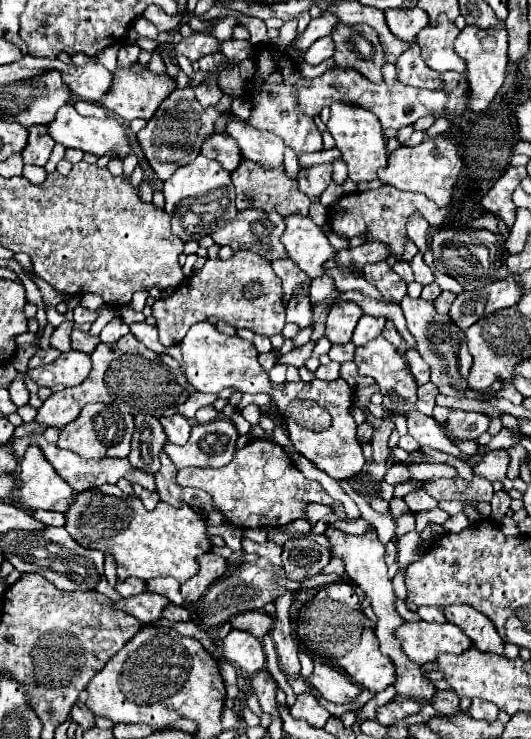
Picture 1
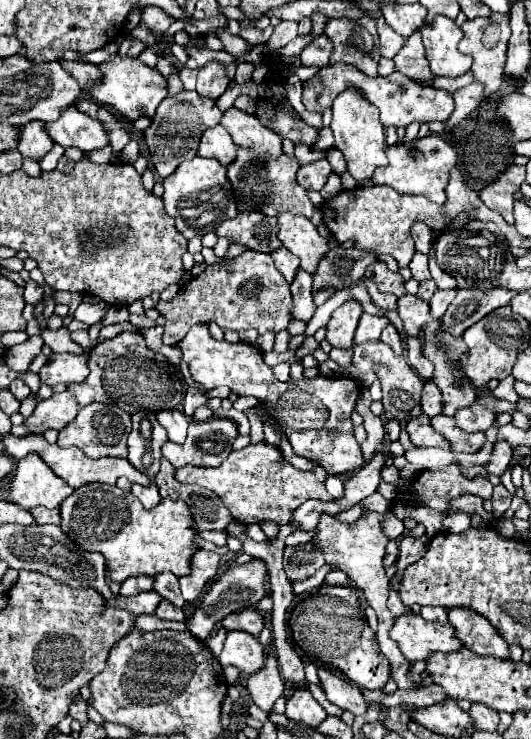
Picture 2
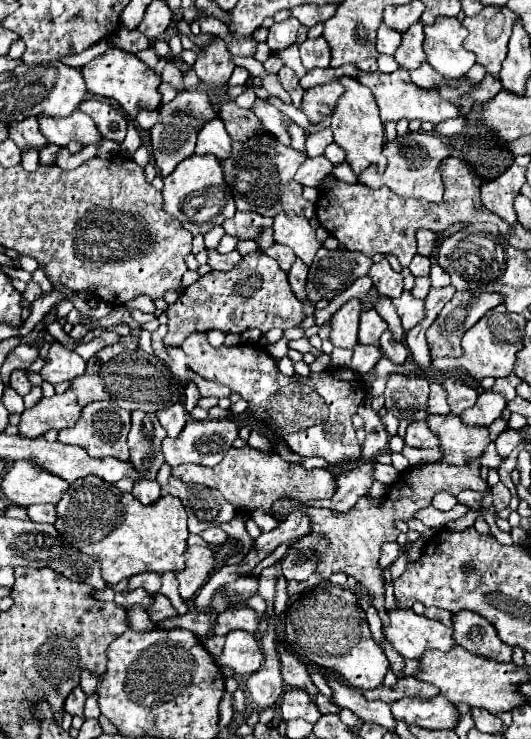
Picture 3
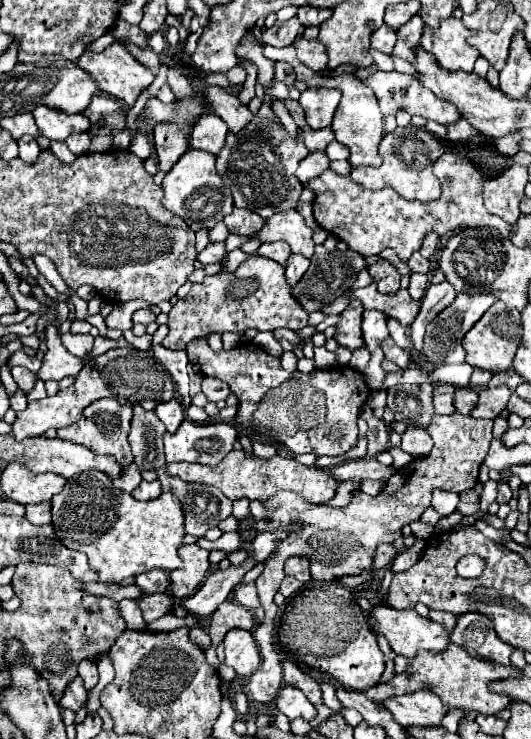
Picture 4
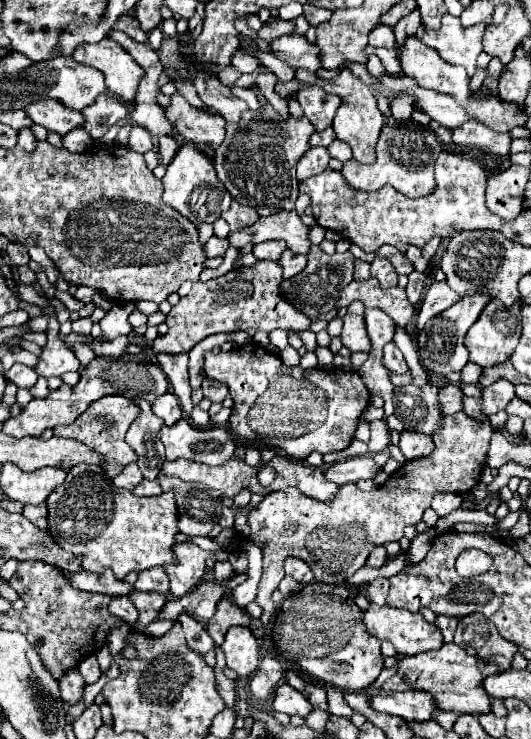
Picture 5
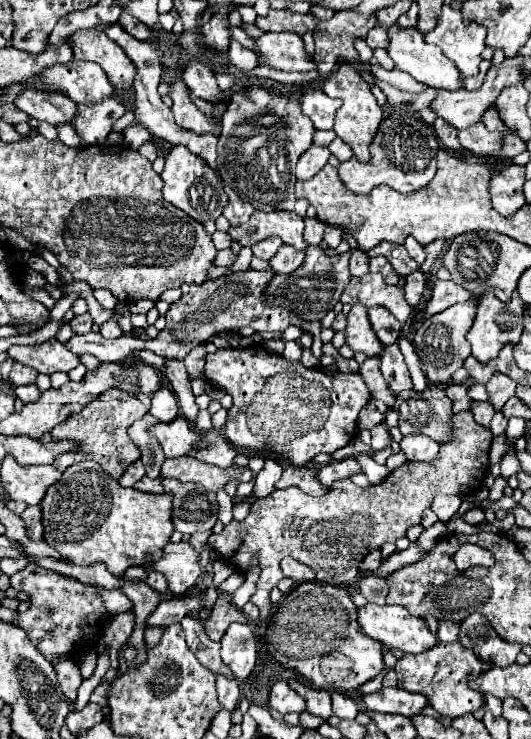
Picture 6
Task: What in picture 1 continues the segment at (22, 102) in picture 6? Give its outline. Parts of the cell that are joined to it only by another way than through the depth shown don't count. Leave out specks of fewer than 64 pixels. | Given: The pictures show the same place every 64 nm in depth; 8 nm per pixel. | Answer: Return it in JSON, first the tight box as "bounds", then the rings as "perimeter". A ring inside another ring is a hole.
{"bounds":[48,104,132,158],"perimeter":[[[66,104],[66,106],[62,106],[58,110],[54,122],[48,124],[48,132],[58,144],[62,144],[66,148],[80,148],[82,152],[92,152],[96,156],[106,156],[116,148],[116,156],[124,158],[132,150],[120,120],[116,120],[114,116],[108,116],[104,120],[100,120],[100,118],[84,118],[84,116],[80,116],[76,112],[76,108],[72,104]]]}

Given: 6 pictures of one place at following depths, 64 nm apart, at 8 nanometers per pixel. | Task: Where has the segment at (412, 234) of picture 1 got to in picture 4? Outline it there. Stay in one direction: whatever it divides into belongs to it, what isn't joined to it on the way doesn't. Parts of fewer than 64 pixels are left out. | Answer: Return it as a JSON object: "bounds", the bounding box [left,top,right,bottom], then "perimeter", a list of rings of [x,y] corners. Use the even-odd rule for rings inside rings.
{"bounds":[420,232,438,258],"perimeter":[[[430,232],[430,234],[428,234],[428,238],[424,238],[424,242],[422,242],[420,254],[422,254],[424,258],[430,258],[430,256],[436,252],[436,248],[438,248],[438,234]]]}

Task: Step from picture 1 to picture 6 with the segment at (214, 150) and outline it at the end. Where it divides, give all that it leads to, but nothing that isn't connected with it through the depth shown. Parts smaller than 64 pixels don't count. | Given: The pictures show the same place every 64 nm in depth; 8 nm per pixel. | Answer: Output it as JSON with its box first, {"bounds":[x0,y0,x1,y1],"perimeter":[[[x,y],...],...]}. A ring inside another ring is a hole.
{"bounds":[170,78,214,134],"perimeter":[[[178,78],[172,88],[170,88],[170,98],[172,98],[172,112],[176,118],[176,124],[184,130],[192,130],[196,134],[202,132],[214,132],[212,122],[196,108],[196,104],[188,96],[186,84]]]}

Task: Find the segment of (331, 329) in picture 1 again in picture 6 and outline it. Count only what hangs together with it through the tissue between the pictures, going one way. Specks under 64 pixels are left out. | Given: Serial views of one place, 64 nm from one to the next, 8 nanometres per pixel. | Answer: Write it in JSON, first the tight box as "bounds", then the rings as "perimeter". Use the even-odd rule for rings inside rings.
{"bounds":[346,304,384,356],"perimeter":[[[354,304],[348,312],[346,326],[346,344],[354,352],[364,352],[366,356],[380,356],[384,352],[384,344],[380,344],[376,332],[372,332],[372,324],[368,320],[368,308],[362,304]]]}

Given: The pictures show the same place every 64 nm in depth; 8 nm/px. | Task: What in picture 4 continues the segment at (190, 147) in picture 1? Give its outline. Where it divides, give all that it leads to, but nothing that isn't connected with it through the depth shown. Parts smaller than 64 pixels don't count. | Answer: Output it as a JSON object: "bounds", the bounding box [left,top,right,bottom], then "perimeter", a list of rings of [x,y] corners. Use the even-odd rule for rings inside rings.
{"bounds":[154,96,204,172],"perimeter":[[[198,96],[194,100],[180,100],[180,110],[174,122],[164,122],[154,128],[154,144],[156,144],[156,158],[158,168],[168,172],[172,164],[190,148],[188,134],[190,126],[204,110],[204,100]]]}

